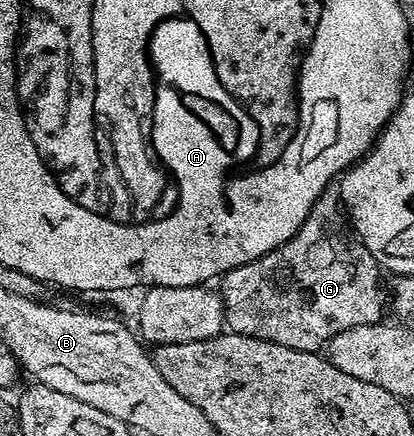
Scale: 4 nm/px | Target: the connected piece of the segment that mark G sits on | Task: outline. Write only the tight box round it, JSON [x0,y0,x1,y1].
[218,185,386,352]

